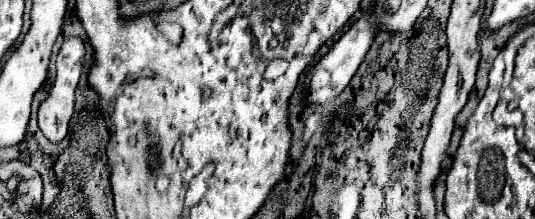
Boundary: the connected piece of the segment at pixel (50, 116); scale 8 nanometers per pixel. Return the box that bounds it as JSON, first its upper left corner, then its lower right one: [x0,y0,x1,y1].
[38,36,86,142]

